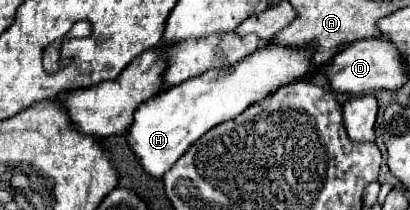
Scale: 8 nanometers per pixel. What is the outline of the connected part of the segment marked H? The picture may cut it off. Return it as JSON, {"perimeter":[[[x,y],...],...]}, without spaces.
{"perimeter":[[[265,44],[251,56],[243,58],[237,66],[215,68],[207,74],[191,78],[189,82],[161,90],[135,110],[133,124],[127,132],[127,146],[135,154],[145,174],[161,178],[207,130],[229,118],[235,118],[247,106],[263,100],[277,88],[311,76],[315,70],[309,66],[309,60],[309,48],[299,50]]]}

